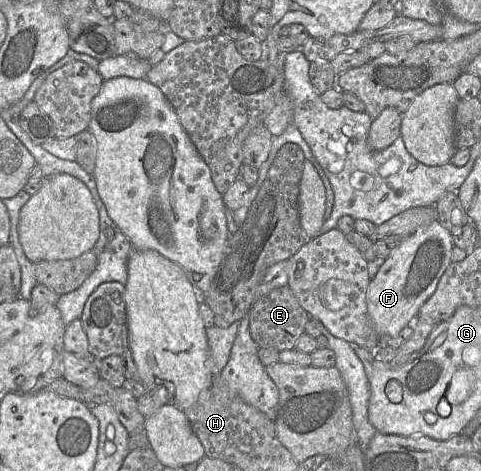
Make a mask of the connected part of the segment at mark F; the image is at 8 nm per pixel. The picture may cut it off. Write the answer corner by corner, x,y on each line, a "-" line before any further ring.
436,220
399,242
385,259
366,292
368,315
381,344
384,338
397,336
417,318
420,307
435,292
442,275
452,262
453,247
452,232

